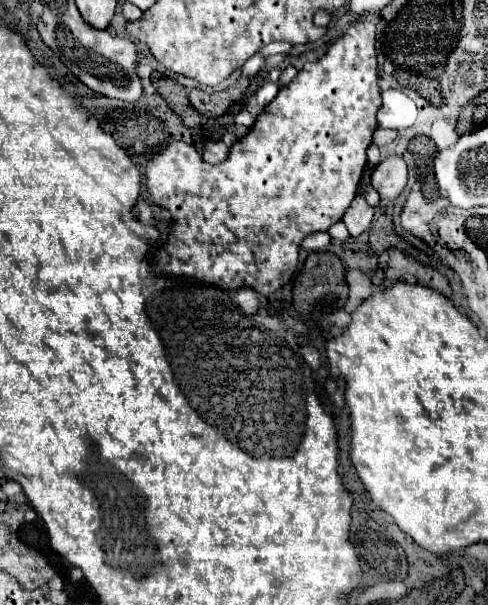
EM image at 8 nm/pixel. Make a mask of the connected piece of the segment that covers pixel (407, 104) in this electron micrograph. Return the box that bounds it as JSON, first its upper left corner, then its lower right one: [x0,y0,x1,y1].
[378,89,416,129]

